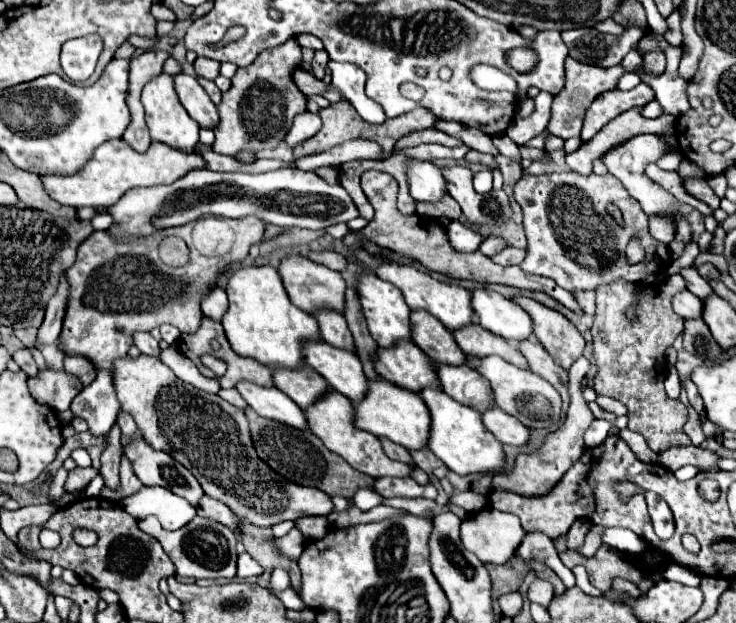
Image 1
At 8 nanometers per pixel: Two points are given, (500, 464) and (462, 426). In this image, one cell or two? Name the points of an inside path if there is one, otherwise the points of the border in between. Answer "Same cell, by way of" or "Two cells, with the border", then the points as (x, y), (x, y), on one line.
Same cell, by way of (469, 455)

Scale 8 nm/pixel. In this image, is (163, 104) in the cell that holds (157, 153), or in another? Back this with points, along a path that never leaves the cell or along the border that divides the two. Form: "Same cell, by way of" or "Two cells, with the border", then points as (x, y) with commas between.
Two cells, with the border (153, 141), (163, 142), (165, 145), (171, 146), (173, 149), (184, 151), (186, 154), (195, 154), (196, 152)

